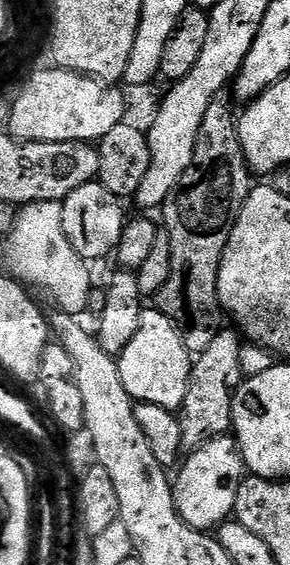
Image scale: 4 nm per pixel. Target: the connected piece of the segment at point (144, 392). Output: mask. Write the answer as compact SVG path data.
M157 307L143 308L140 315L140 331L132 338L132 343L124 347L118 358L120 383L128 391L131 401L156 403L156 407L179 410L188 395L192 354L184 347L178 328Z

